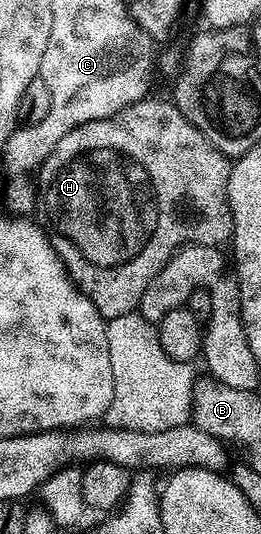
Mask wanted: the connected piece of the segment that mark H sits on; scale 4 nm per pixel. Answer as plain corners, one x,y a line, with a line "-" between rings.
151,100
136,101
134,105
125,107
117,115
97,119
93,123
85,123
81,127
69,131
69,135
65,135
65,139
61,139
61,143
57,143
57,147
53,147
53,151
37,170
38,224
46,233
49,243
57,251
61,263
67,268
67,274
71,276
72,283
90,299
93,307
97,307
97,311
104,319
138,310
141,295
145,295
145,287
149,287
149,283
159,274
161,267
165,267
167,260
184,245
219,247
231,240
231,204
227,198
227,192
229,191
232,162
220,149
213,147
211,140
200,129
193,127
193,123
189,123
189,119
185,119
185,115
181,115
181,111
174,103
170,100

